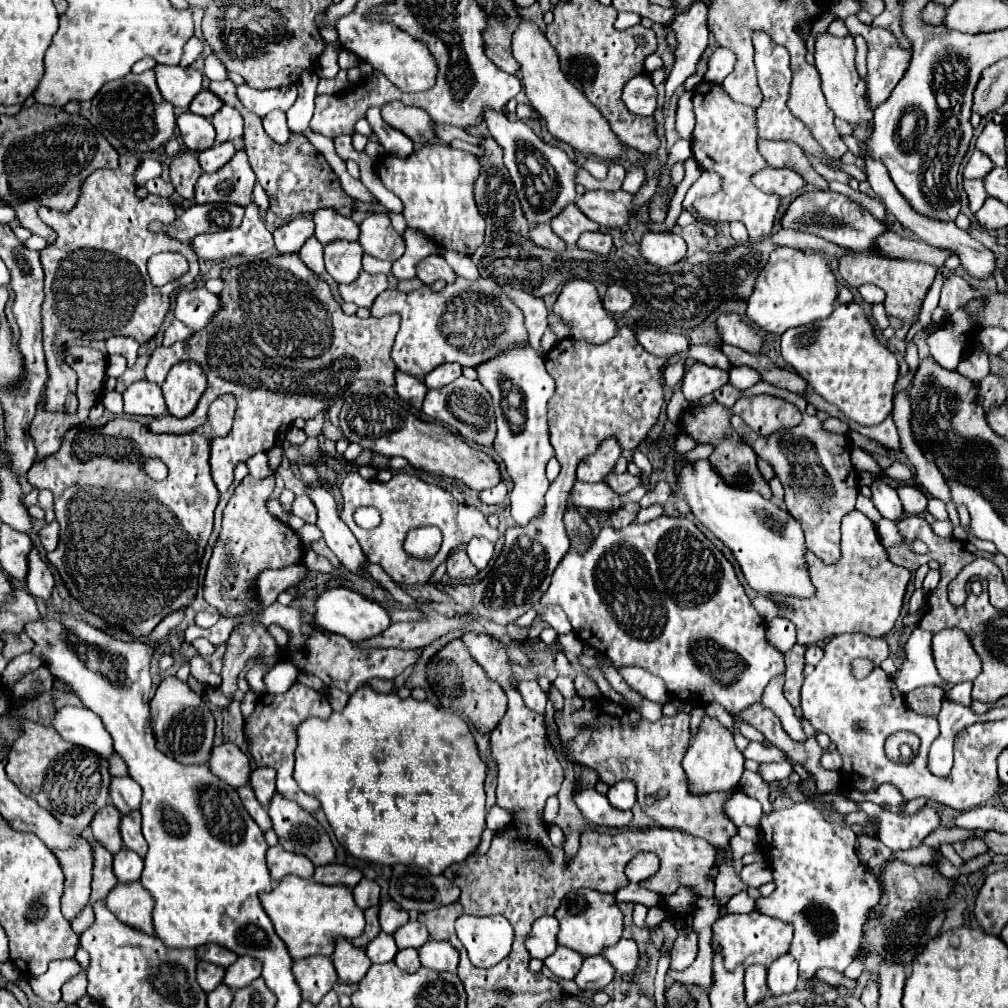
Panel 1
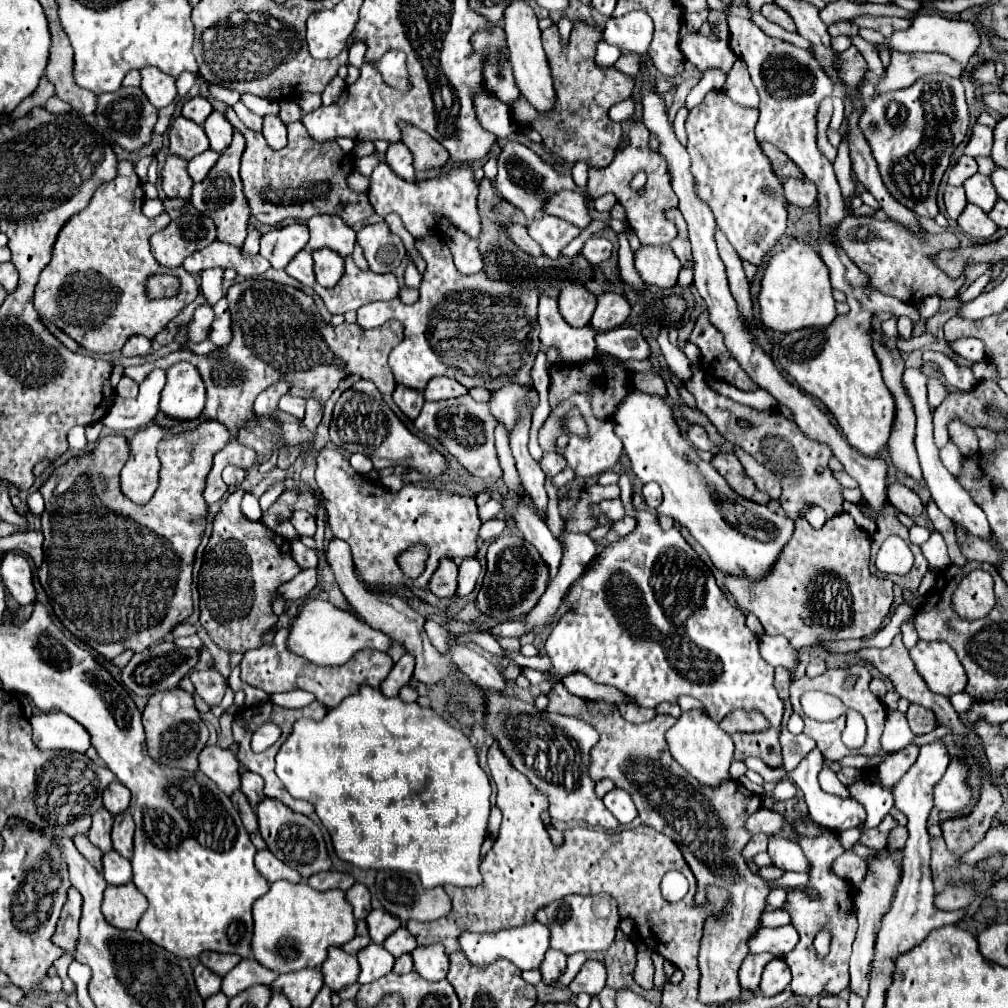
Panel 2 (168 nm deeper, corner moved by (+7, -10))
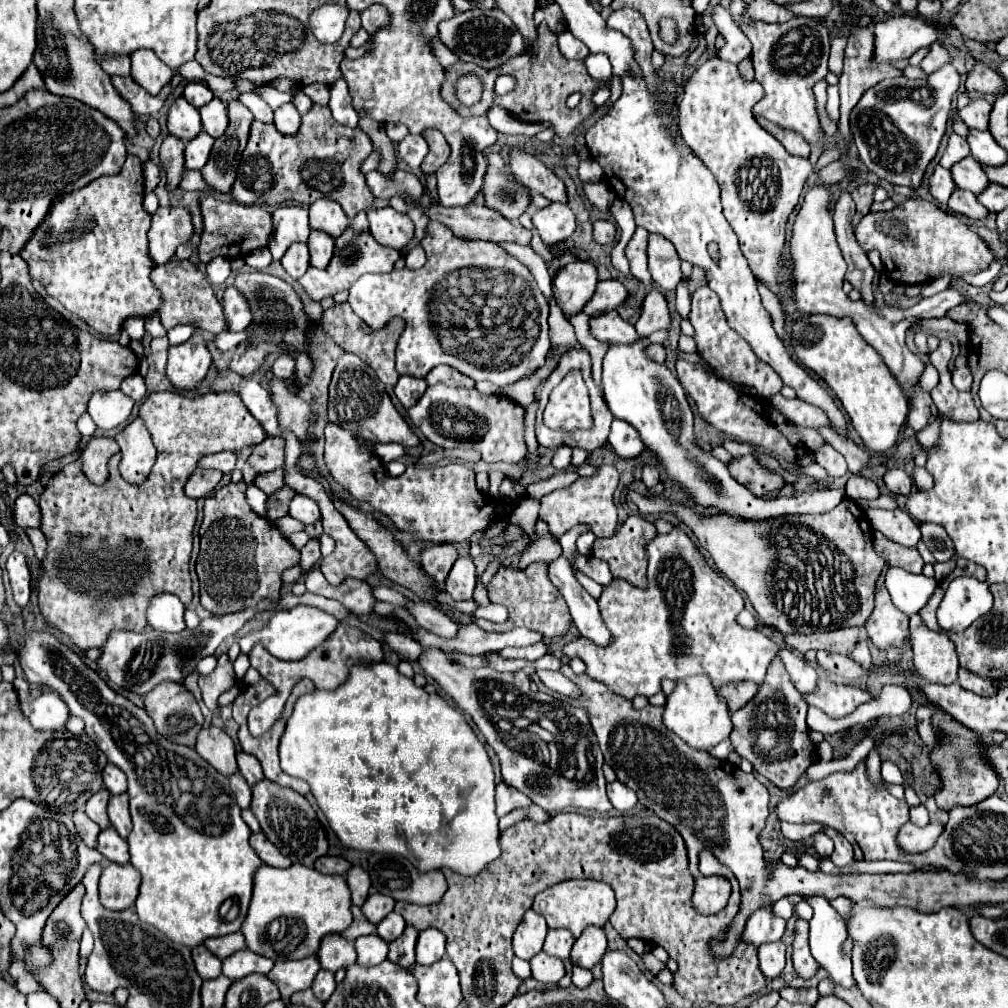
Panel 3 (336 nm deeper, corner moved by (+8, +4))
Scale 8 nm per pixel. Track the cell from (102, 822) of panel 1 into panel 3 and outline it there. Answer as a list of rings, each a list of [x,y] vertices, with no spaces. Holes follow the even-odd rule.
[[[103,787],[103,789],[99,789],[99,791],[87,801],[87,815],[89,815],[101,829],[111,827],[109,817],[107,817],[107,801],[109,801],[109,797],[111,797],[111,793]]]

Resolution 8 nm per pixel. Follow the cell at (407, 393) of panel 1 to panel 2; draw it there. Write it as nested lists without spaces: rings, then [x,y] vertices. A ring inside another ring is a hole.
[[[396,385],[394,389],[394,403],[400,407],[400,411],[410,417],[410,419],[416,419],[422,405],[424,405],[424,397],[420,391],[412,391],[404,385]]]

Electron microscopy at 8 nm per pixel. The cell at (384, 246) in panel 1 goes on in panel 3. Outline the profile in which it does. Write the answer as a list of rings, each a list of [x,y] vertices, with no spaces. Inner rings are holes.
[[[393,207],[367,211],[373,237],[387,247],[403,249],[413,239],[413,221],[407,213],[397,213]]]

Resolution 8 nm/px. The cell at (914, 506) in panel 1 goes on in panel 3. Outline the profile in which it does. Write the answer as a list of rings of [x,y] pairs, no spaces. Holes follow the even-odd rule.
[[[889,469],[883,479],[885,479],[887,489],[895,495],[909,495],[913,489],[913,481],[903,469]]]

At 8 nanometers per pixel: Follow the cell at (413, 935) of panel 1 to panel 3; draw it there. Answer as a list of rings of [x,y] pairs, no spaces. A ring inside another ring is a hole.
[[[389,913],[389,915],[377,925],[377,935],[379,935],[383,941],[391,943],[391,941],[395,941],[395,939],[403,933],[403,929],[405,929],[403,917],[397,915],[397,913]]]

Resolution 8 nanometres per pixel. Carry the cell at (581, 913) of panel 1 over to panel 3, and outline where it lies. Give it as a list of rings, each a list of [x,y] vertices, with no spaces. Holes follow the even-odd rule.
[[[573,879],[573,881],[561,881],[557,885],[547,887],[541,891],[535,901],[533,901],[533,911],[543,915],[547,925],[551,929],[565,927],[569,929],[575,937],[583,933],[585,927],[595,925],[603,927],[605,921],[609,921],[611,913],[615,911],[615,893],[607,883],[593,881],[593,879]]]

